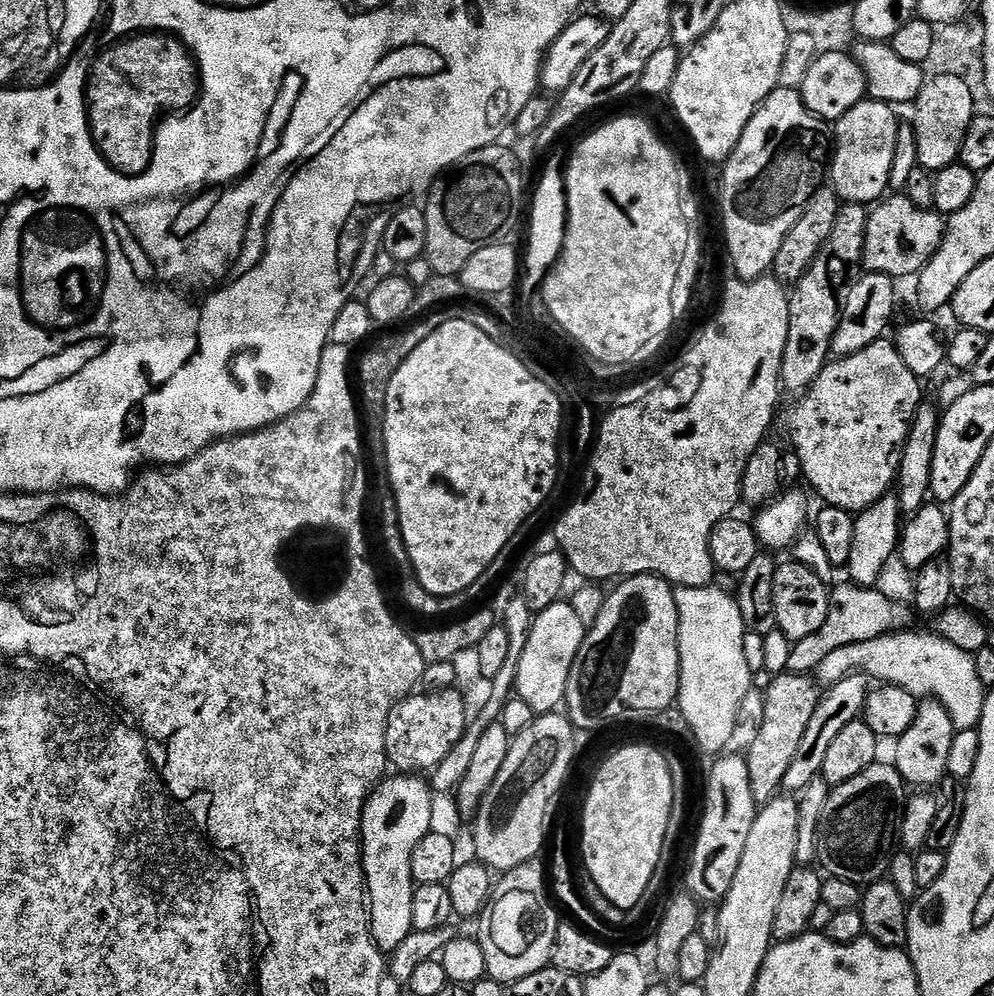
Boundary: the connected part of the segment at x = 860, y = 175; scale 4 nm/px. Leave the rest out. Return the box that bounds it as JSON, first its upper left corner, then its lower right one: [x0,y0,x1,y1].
[830,98,898,206]

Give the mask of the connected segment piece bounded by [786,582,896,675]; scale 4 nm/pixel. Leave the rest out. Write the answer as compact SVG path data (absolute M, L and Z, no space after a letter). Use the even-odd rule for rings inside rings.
M845 582L829 593L828 610L823 626L816 633L793 643L790 649L787 673L807 675L813 673L835 649L858 642L873 640L891 631L895 607L875 588Z

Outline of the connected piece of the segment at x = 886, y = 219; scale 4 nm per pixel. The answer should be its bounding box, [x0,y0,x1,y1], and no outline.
[862,194,946,278]

